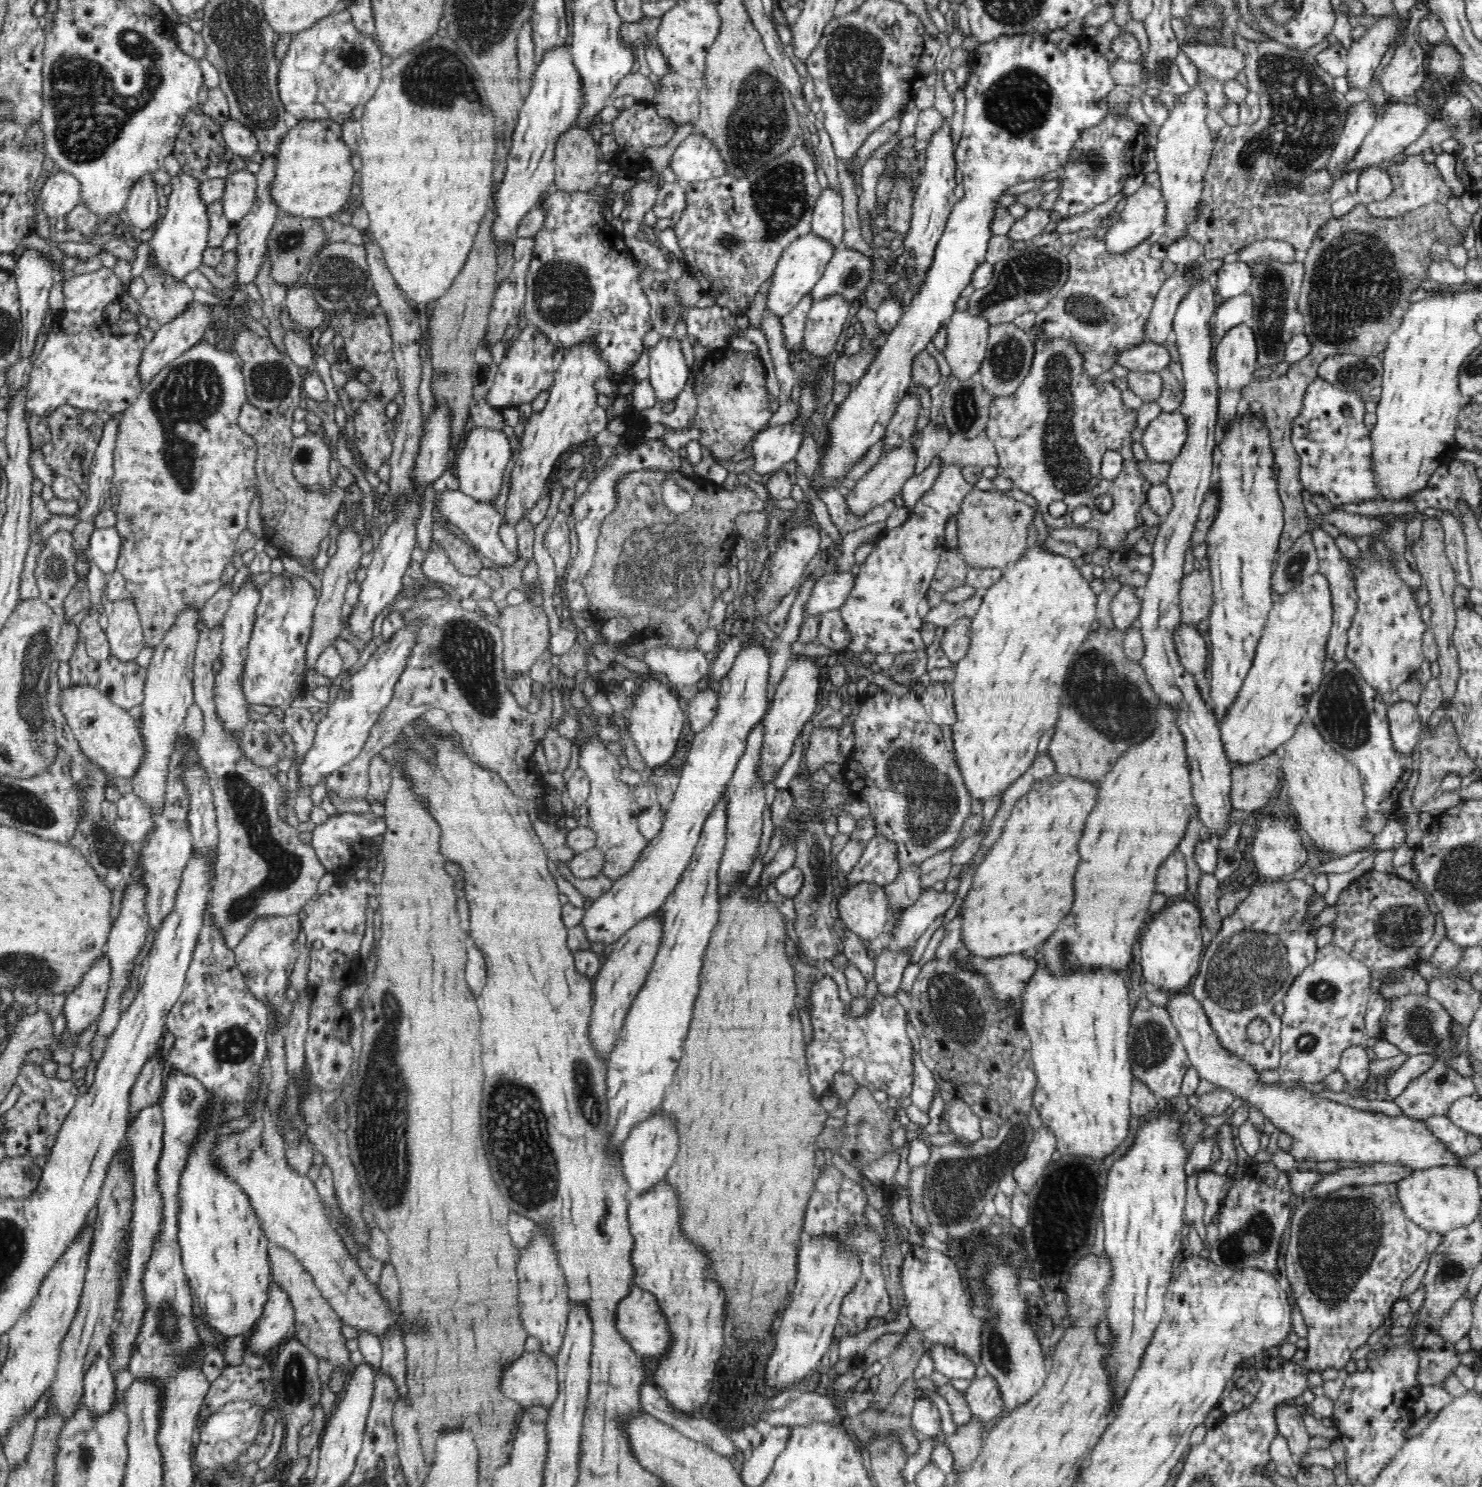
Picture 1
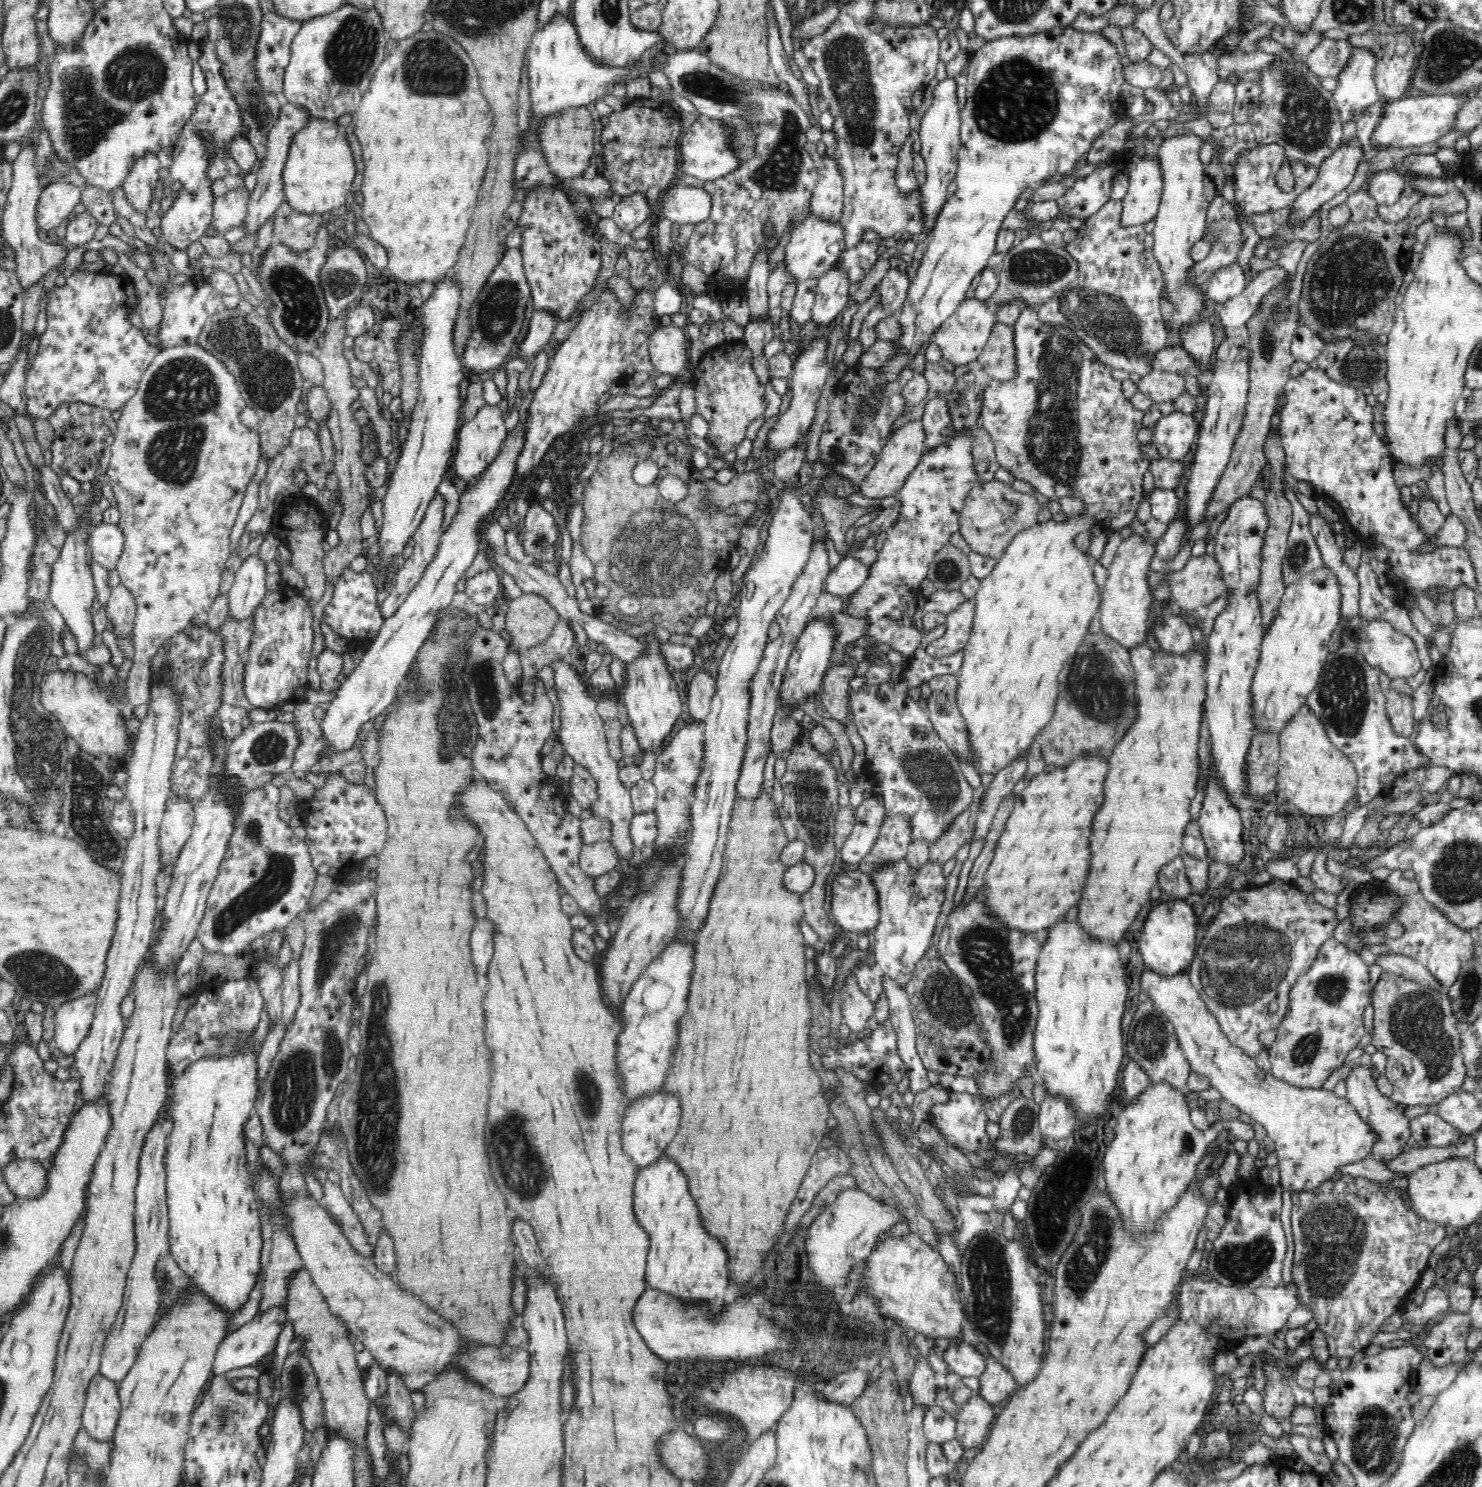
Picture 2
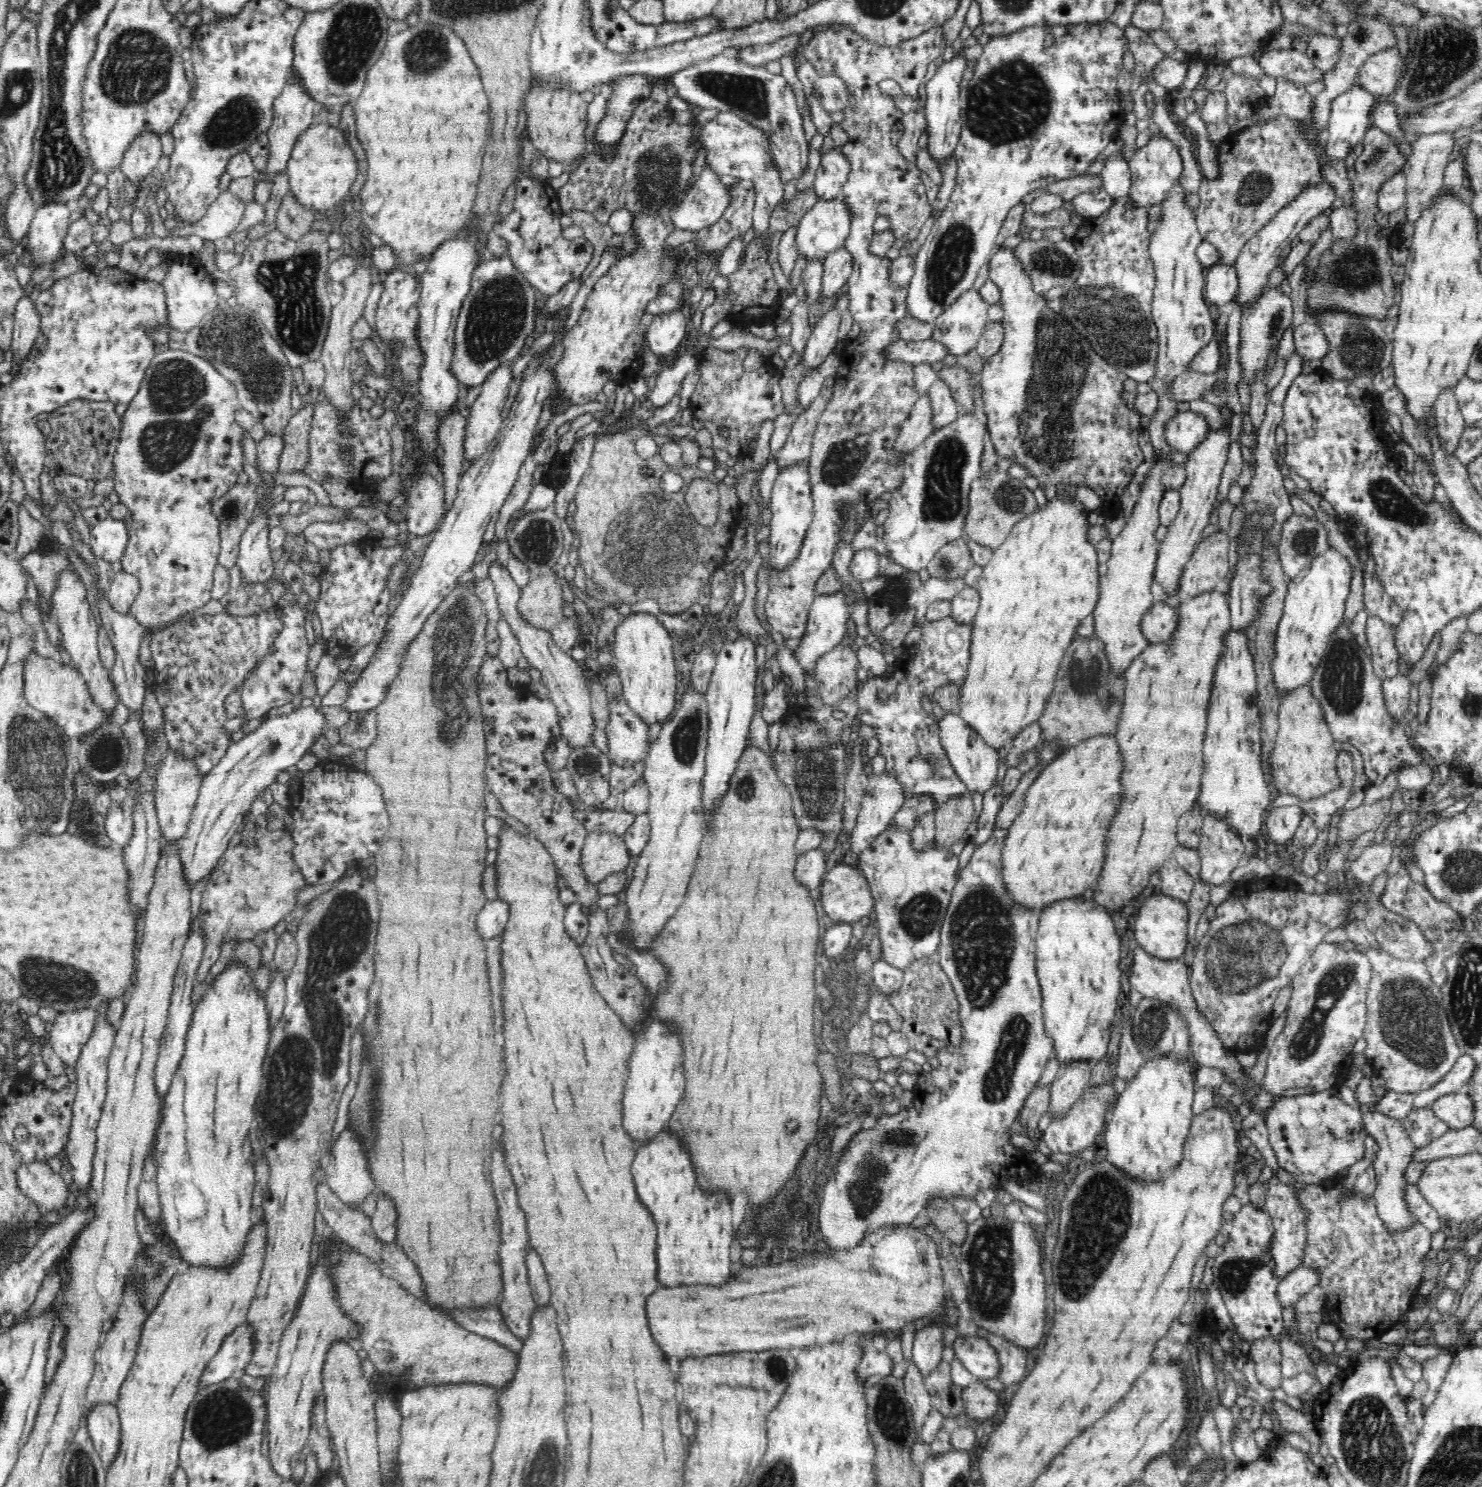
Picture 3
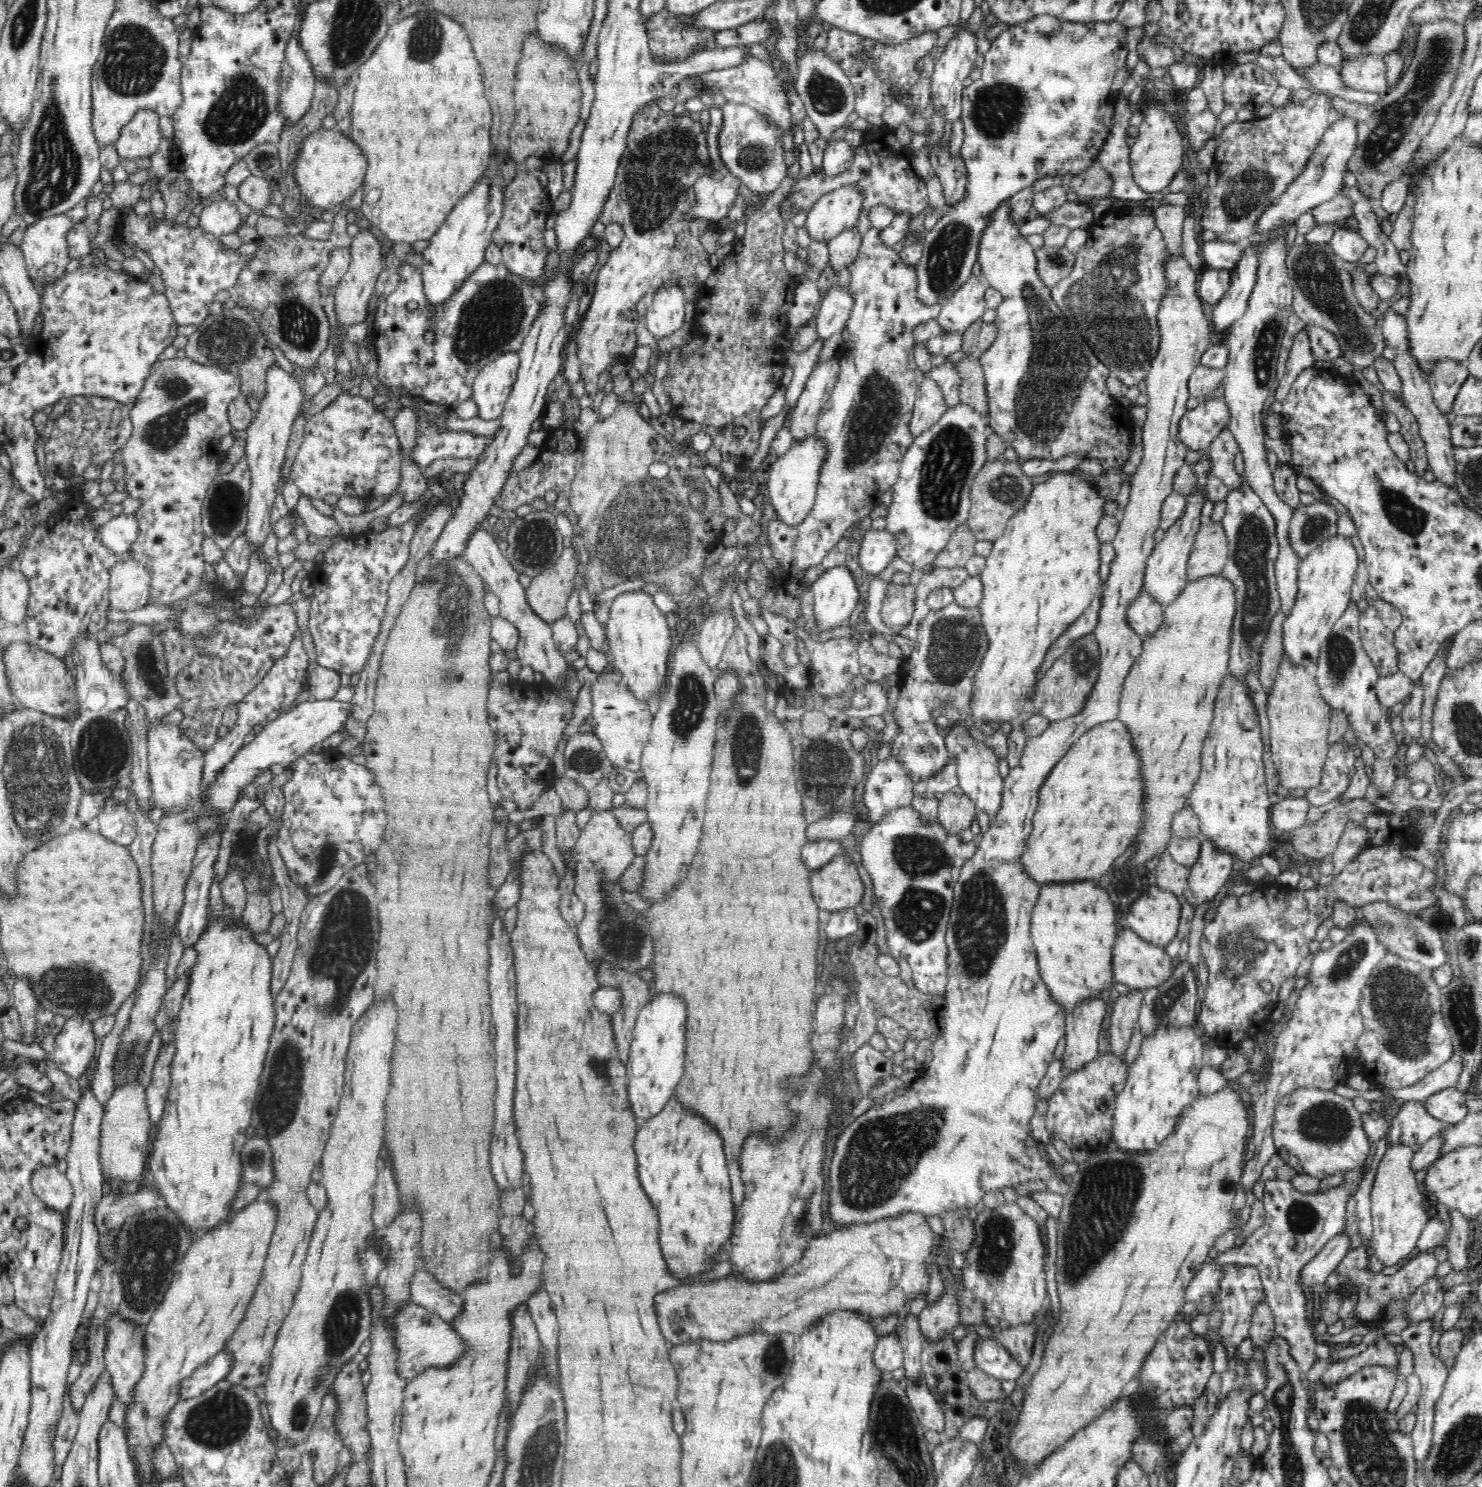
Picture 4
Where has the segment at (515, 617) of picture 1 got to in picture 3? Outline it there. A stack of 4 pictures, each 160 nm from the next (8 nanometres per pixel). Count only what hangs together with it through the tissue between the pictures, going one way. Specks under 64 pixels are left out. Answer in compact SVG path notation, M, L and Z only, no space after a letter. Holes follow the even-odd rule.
M554 570L546 575L533 576L527 586L521 588L520 601L517 608L520 615L532 627L551 631L565 617L565 599L562 595L562 586L559 584L559 578Z

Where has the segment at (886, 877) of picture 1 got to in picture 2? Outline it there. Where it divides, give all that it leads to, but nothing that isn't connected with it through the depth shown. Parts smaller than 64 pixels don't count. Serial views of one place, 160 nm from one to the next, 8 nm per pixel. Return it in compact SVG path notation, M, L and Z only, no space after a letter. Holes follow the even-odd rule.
M887 815L872 850L855 867L856 870L862 870L871 876L884 863L905 858L912 836L910 829L911 823L906 815Z

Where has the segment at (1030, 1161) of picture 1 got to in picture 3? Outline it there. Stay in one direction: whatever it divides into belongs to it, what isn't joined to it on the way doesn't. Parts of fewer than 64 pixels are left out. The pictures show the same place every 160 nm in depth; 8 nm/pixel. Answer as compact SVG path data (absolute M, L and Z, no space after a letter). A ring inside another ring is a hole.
M1088 1062L1062 1064L1051 1084L1051 1118L1063 1117L1089 1086L1091 1067Z

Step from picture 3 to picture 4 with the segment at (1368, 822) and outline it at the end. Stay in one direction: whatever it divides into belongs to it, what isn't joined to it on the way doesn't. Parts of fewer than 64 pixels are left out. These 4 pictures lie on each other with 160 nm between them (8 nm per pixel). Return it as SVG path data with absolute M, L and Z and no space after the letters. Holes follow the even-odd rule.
M1351 799L1327 807L1316 824L1304 824L1292 833L1292 847L1311 859L1329 859L1338 846L1348 820L1364 829L1364 819L1378 808L1367 799Z

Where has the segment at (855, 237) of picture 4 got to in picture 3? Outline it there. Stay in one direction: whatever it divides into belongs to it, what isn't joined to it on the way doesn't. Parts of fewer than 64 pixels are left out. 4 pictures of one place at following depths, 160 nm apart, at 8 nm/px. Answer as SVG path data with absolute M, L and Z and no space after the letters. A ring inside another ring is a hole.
M840 247L823 258L822 292L825 298L838 298L846 289L853 271L852 255Z

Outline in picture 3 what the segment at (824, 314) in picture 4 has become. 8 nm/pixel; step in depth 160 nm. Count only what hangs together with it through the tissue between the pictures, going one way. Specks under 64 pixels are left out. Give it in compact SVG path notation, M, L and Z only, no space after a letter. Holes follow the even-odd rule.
M834 307L822 314L813 327L801 359L805 376L810 376L811 370L820 366L826 356L835 350L841 314L840 310Z

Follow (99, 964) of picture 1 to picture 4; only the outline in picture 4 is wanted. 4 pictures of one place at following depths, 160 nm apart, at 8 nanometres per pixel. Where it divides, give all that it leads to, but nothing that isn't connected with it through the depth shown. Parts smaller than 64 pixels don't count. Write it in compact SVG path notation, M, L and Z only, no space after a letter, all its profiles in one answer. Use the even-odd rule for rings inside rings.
M88 1016L67 1018L62 1031L56 1036L53 1062L58 1069L74 1079L87 1074L90 1062L97 1056L99 1041L94 1037L93 1020Z

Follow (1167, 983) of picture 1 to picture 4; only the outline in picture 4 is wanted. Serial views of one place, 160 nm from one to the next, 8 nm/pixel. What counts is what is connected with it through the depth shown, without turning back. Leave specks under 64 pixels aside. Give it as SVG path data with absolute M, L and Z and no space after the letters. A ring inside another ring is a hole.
M1152 886L1148 894L1142 894L1128 910L1128 924L1130 928L1142 940L1164 948L1176 936L1176 931L1179 925L1179 918L1181 913L1181 898L1177 897L1173 892L1166 891L1163 888Z

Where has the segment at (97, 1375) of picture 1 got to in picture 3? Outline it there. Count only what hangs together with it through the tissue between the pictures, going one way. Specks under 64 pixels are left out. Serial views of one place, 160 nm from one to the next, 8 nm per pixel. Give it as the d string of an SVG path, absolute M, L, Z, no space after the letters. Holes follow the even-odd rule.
M94 1404L86 1412L86 1427L104 1470L108 1471L120 1450L121 1426L114 1404Z

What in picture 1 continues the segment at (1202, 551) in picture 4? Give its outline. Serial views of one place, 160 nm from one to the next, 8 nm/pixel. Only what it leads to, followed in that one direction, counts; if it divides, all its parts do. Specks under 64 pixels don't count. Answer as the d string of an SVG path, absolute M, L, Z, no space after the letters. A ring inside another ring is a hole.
M1206 568L1186 574L1179 592L1181 623L1192 625L1208 619L1213 600L1211 572Z

